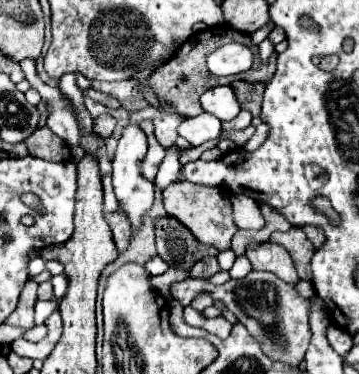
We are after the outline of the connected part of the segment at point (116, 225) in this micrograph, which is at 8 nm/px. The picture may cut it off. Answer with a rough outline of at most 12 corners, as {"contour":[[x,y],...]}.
{"contour":[[123,209],[105,215],[119,251],[125,251],[131,225]]}

